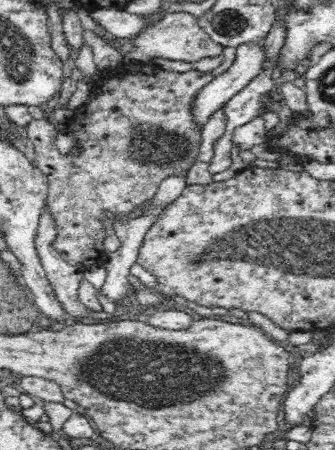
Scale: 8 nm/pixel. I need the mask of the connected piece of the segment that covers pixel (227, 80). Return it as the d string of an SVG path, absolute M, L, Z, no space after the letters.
M246 42L237 46L235 60L222 74L197 92L193 98L193 120L203 127L210 116L220 110L235 94L238 94L258 74L261 73L265 52L263 45Z

